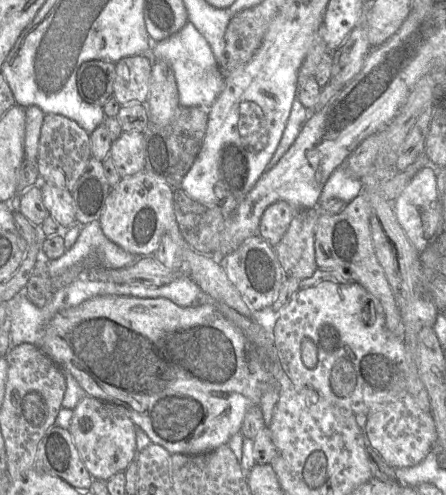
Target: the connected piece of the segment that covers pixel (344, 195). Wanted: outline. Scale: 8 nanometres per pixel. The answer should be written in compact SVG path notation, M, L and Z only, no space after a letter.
M345 165L337 168L327 180L320 198L319 204L336 198L348 204L363 191L361 181L351 175Z

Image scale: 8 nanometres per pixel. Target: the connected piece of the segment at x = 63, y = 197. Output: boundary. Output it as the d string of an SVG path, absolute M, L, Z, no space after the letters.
M38 183L49 215L61 226L70 227L76 222L71 192L52 184Z

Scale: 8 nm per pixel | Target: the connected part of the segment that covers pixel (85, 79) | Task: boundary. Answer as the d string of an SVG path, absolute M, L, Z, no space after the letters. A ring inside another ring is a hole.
M108 60L84 62L77 71L77 87L81 98L103 107L113 96L115 63Z

